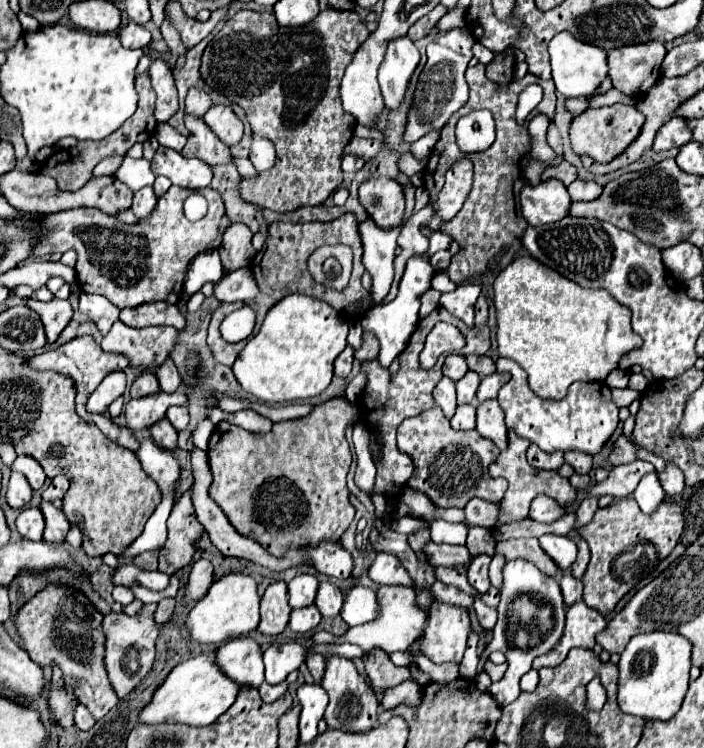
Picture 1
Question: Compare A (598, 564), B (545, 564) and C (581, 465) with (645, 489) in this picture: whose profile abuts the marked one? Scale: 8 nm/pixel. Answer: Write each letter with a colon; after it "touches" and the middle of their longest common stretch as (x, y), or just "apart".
A: touches (641, 509)
B: apart
C: apart

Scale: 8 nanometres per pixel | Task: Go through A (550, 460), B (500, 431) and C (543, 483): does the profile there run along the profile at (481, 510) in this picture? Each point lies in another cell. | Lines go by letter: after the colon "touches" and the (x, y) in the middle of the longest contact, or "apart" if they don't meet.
A: apart
B: apart
C: touches (499, 515)

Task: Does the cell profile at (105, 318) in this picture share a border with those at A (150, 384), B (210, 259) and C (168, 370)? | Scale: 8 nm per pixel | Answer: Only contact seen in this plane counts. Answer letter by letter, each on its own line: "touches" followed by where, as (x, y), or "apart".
A: apart
B: apart
C: apart

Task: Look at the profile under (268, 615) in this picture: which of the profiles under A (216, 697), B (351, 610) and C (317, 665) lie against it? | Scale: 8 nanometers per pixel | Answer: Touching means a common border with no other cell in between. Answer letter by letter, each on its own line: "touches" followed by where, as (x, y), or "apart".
A: apart
B: apart
C: apart

